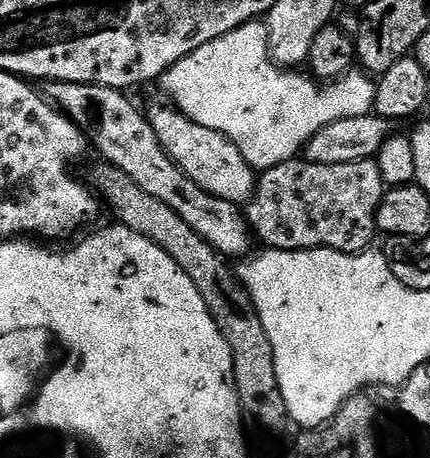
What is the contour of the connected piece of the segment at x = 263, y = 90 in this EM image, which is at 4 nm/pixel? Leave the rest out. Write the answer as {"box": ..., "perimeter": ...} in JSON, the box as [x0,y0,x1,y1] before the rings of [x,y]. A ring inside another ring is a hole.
{"box":[159,22,377,170],"perimeter":[[[254,22],[231,30],[223,38],[215,38],[215,42],[207,42],[207,46],[199,46],[199,50],[187,54],[187,58],[175,62],[175,66],[161,76],[159,87],[174,100],[170,101],[178,112],[199,126],[226,133],[229,141],[239,146],[243,158],[250,161],[254,169],[264,170],[298,159],[305,145],[319,134],[323,126],[331,126],[331,122],[343,118],[368,116],[374,111],[377,86],[372,75],[350,70],[339,80],[321,83],[302,72],[286,70],[273,63],[269,55],[269,29],[264,23]]]}

